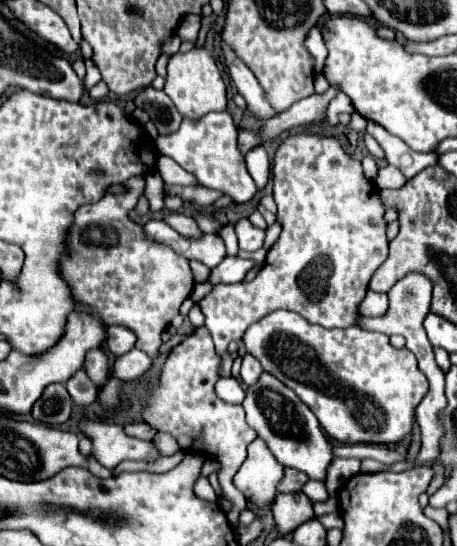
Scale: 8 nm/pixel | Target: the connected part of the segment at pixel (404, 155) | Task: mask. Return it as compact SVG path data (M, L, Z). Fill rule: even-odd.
M368 121L366 131L380 143L380 147L386 153L386 161L394 167L398 167L406 179L412 179L416 173L420 173L422 169L436 165L440 153L430 151L430 153L416 153L412 151L404 141L400 141L398 137L390 135L384 127L380 127L374 121Z

